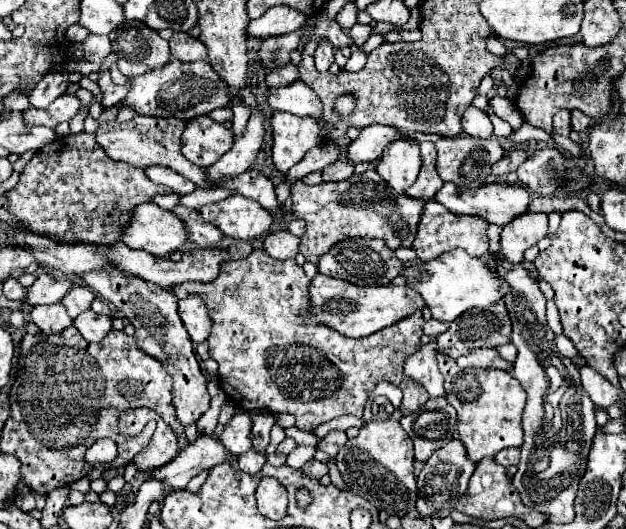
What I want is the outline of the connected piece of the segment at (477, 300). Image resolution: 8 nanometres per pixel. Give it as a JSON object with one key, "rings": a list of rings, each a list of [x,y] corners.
{"rings":[[[454,249],[446,255],[440,255],[430,263],[422,263],[420,259],[416,259],[408,263],[402,275],[408,279],[408,285],[412,289],[420,291],[428,309],[432,311],[432,317],[446,323],[454,321],[458,315],[462,315],[468,309],[474,307],[486,309],[502,301],[510,293],[510,285],[506,283],[506,279],[498,271],[494,271],[494,267],[490,267],[484,257],[482,259],[470,257],[462,249]]]}

